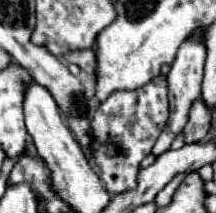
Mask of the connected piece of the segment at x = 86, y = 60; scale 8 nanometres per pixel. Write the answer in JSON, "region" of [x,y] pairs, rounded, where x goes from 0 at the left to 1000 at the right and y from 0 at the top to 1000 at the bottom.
{"region":[[[352,235],[352,244],[306,244],[296,272],[324,291],[324,300],[361,300],[407,357],[426,357],[426,329],[435,329],[435,291],[444,291],[444,263],[426,235]]]}

